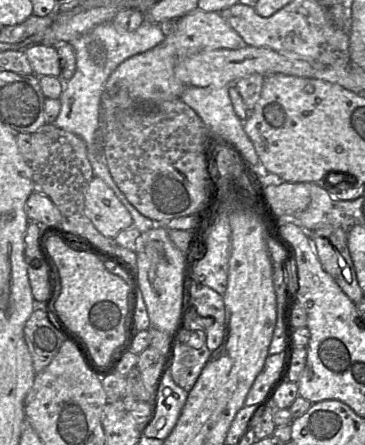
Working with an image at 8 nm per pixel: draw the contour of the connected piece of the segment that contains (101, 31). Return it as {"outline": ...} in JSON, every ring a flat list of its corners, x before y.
{"outline":[[110,21,96,26,89,33,72,40,70,44,76,54,76,71,71,79,64,82,64,90,59,98,61,110,53,123,56,127,71,132,85,141,87,157,94,176,101,178,114,191,118,199,130,212,133,226,141,233,154,228,157,223,141,214,129,202,109,172,103,146,98,137,98,129,101,127,100,101,107,79,122,62,154,48,163,42,165,37,159,24,152,21,143,21,140,27,132,32,119,32,114,27,113,22]]}

